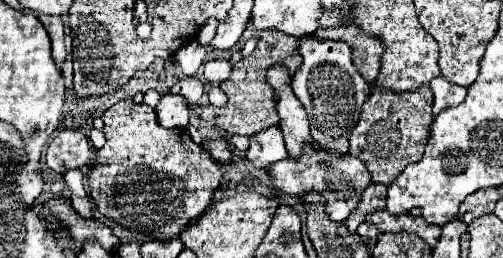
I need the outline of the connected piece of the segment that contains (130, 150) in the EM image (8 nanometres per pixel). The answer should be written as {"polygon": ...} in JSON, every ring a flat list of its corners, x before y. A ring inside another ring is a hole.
{"polygon":[[121,99,111,105,101,119,105,123,103,133,107,143,99,149,99,163,89,171,89,193,99,213,113,219,123,229,143,233,155,241,171,241,171,237,179,237,179,233,211,205,213,193,221,179,221,171,217,169,215,161,205,149,201,149,201,145,191,141,187,129,161,127,155,111,145,103]]}

